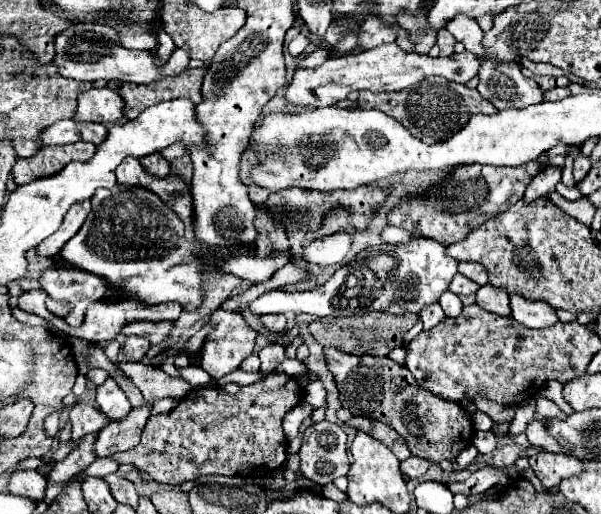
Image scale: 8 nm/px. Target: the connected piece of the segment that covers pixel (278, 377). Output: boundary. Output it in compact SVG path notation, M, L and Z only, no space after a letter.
M272 372L266 380L242 386L234 396L222 388L194 388L174 410L148 420L136 448L110 458L116 464L132 464L152 480L172 486L204 474L262 478L286 464L288 442L282 430L282 418L300 402L300 384L282 372Z

